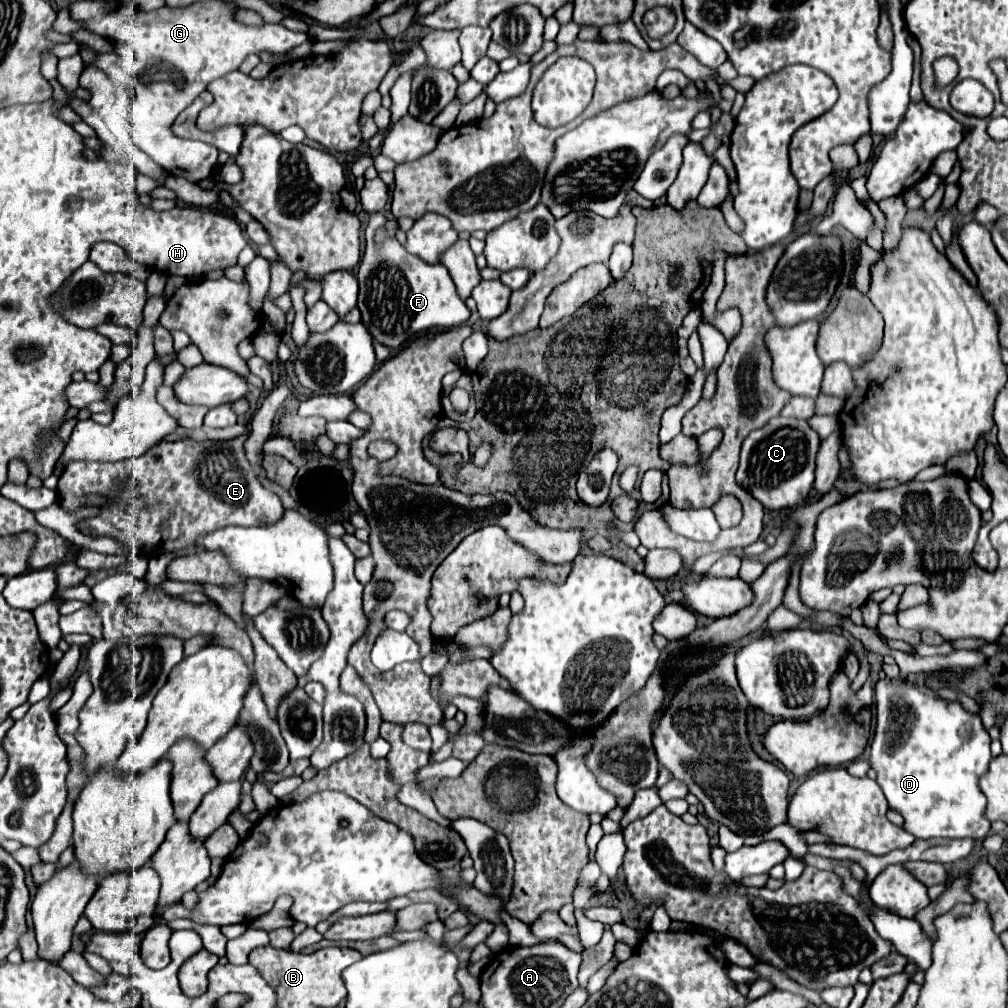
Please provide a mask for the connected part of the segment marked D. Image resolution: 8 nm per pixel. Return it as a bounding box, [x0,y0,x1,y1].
[870,679,992,839]

